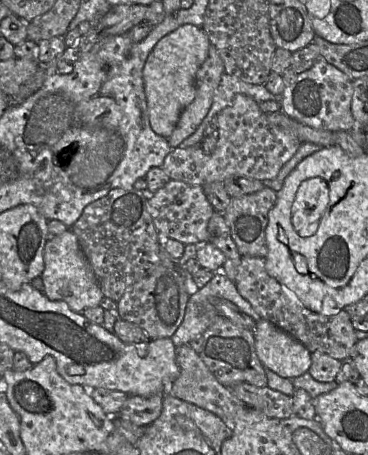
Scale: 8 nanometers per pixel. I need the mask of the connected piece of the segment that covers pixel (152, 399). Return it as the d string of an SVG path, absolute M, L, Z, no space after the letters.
M128 396L117 416L134 425L147 427L160 416L164 396Z

